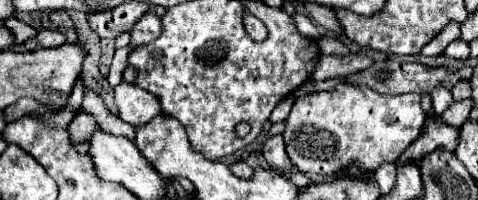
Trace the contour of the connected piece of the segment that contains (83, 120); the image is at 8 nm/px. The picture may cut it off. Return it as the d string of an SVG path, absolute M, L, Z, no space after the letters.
M79 112L71 124L69 124L69 140L75 144L75 150L79 152L85 152L87 154L87 138L97 130L97 122L93 120L91 114L85 114L85 112Z

